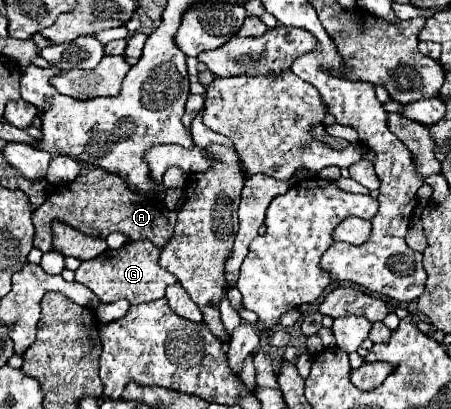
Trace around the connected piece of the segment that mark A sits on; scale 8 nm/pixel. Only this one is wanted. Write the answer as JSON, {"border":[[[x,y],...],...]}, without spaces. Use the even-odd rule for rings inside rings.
{"border":[[[83,167],[73,183],[59,185],[49,193],[47,201],[39,207],[39,211],[33,213],[31,221],[35,225],[35,237],[33,247],[47,253],[51,251],[51,221],[59,219],[71,225],[73,229],[79,229],[85,235],[105,239],[109,233],[119,231],[129,237],[129,241],[147,239],[155,243],[157,247],[163,247],[175,229],[177,211],[169,211],[157,201],[157,197],[139,195],[127,189],[127,185],[121,181],[121,177],[113,177],[111,173],[105,173],[97,167]]]}

